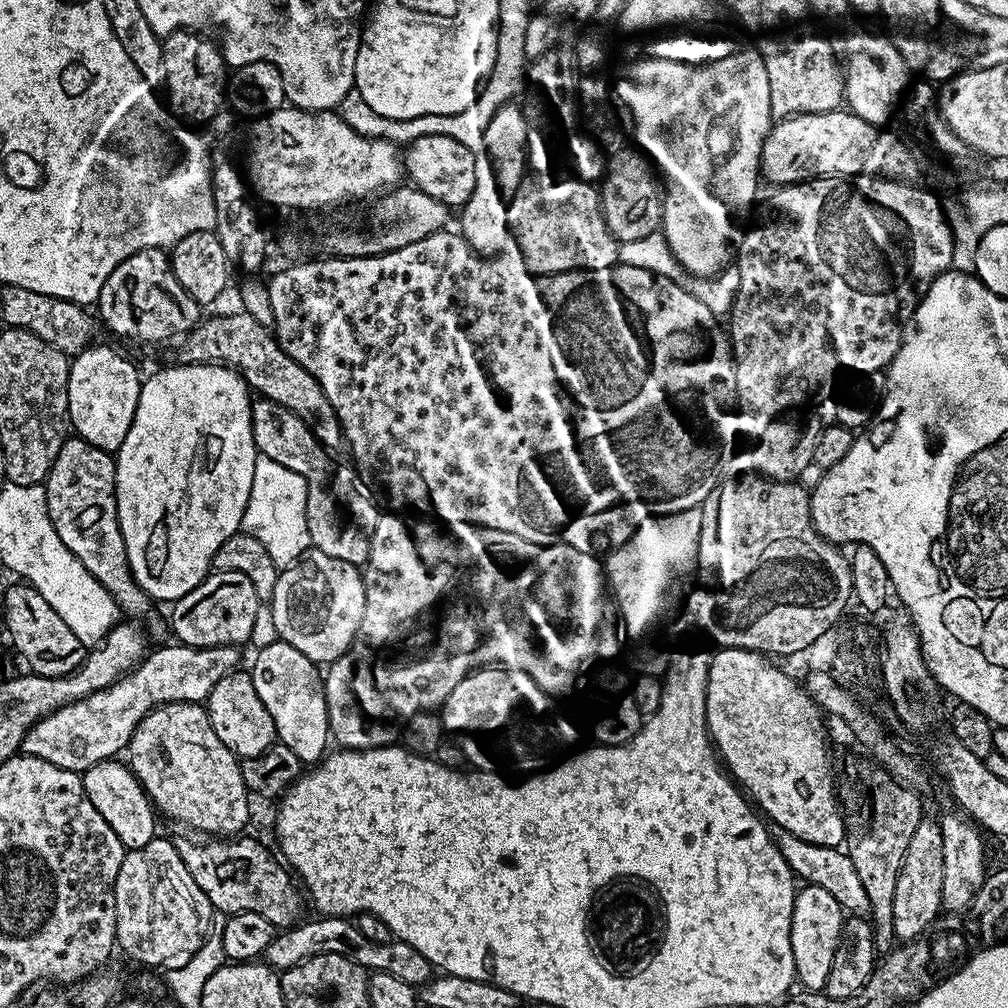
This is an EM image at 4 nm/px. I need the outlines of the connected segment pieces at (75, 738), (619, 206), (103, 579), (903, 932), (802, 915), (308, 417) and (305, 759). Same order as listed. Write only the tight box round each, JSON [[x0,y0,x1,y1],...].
[[22,642,241,773],[598,146,664,244],[44,438,154,621],[892,819,942,941],[791,883,845,991],[175,310,345,450],[250,638,330,765]]

